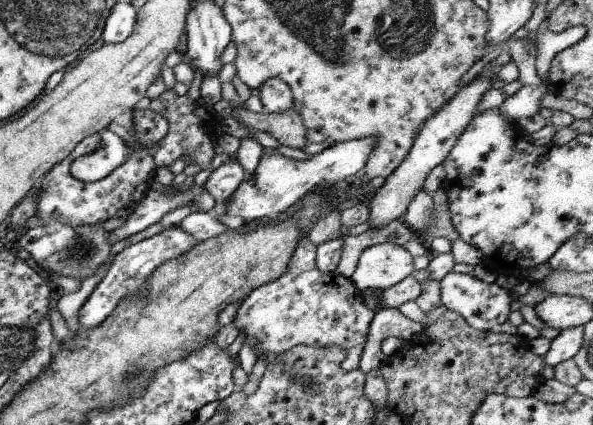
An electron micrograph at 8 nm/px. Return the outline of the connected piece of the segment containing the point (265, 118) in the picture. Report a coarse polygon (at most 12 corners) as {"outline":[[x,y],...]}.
{"outline":[[243,105],[243,125],[269,133],[280,145],[307,143],[293,105],[279,113],[252,112]]}

